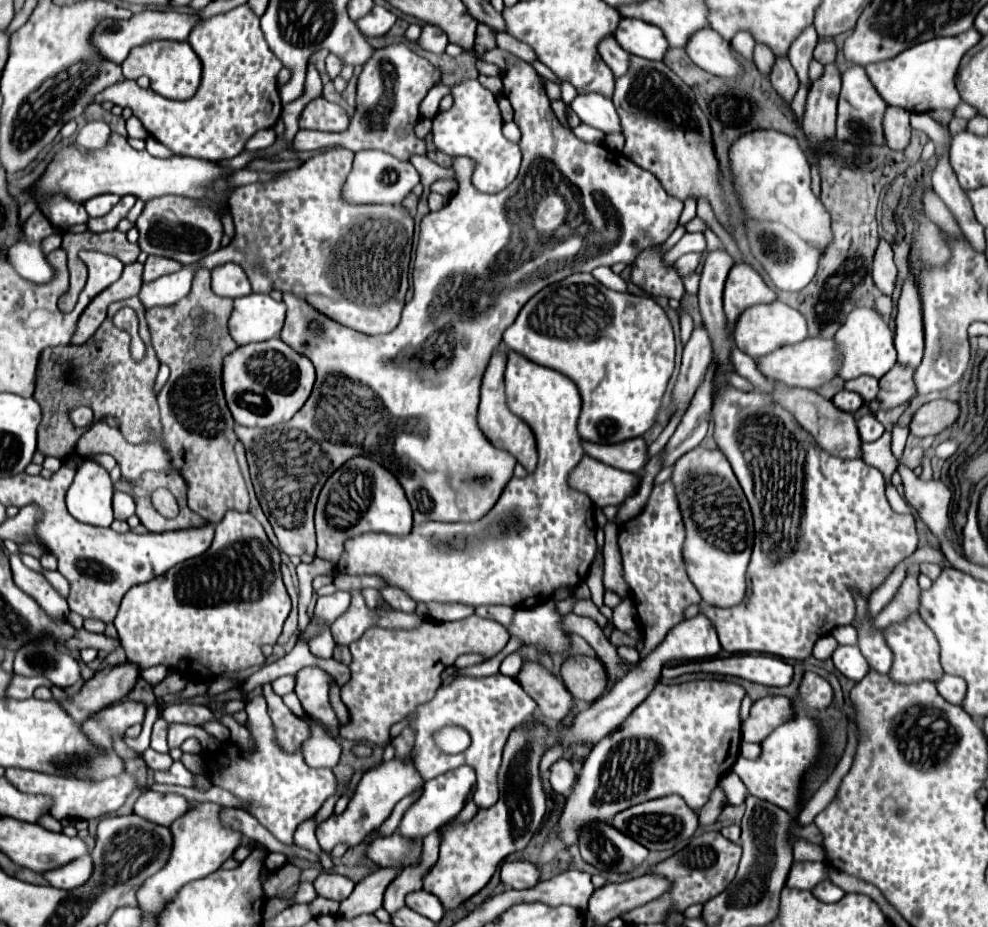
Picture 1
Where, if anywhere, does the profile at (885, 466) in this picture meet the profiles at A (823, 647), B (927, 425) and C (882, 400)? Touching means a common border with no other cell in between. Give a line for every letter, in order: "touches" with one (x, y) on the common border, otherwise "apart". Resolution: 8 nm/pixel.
A: apart
B: apart
C: apart

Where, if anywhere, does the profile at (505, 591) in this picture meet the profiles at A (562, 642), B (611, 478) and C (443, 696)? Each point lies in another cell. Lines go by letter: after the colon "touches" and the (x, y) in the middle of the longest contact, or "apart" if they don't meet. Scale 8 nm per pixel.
A: touches (533, 606)
B: touches (600, 462)
C: apart

